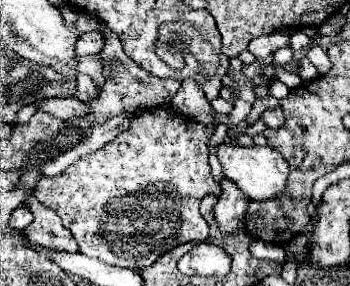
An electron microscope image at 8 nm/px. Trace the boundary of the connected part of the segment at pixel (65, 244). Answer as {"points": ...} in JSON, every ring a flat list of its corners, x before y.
{"points":[[33,195,27,197,23,207,31,209,31,213,35,217,31,221,31,225,25,229,25,235,29,237,31,243,37,243,47,249,65,251,65,253,77,253,75,237,71,237,71,231,67,231,63,227,61,217,55,211,43,207]]}

